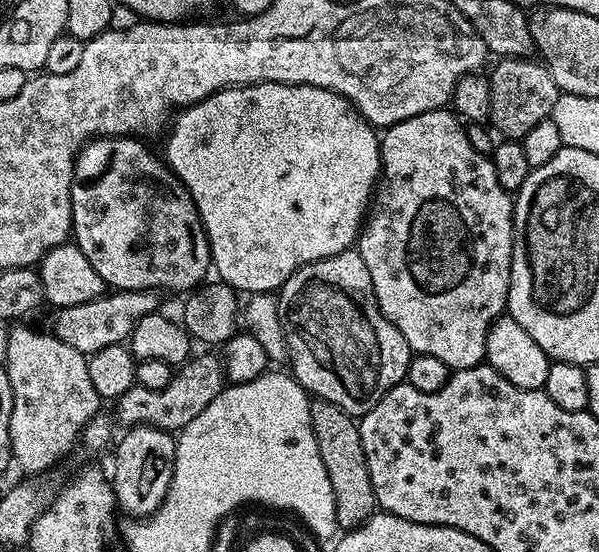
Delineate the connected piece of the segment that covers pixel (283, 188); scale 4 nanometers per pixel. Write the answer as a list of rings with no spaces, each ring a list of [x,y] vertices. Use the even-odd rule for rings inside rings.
[[[272,81],[260,85],[236,85],[221,89],[213,96],[201,99],[195,105],[188,105],[186,109],[178,110],[174,114],[173,124],[166,137],[167,168],[175,172],[176,177],[187,189],[187,194],[195,201],[199,218],[202,219],[207,232],[207,242],[211,248],[211,263],[214,272],[219,272],[218,280],[222,284],[232,285],[243,295],[275,293],[282,290],[283,284],[303,265],[307,265],[310,261],[323,261],[327,257],[343,253],[356,244],[379,179],[381,137],[355,110],[354,105],[341,95],[312,85],[286,85]]]

